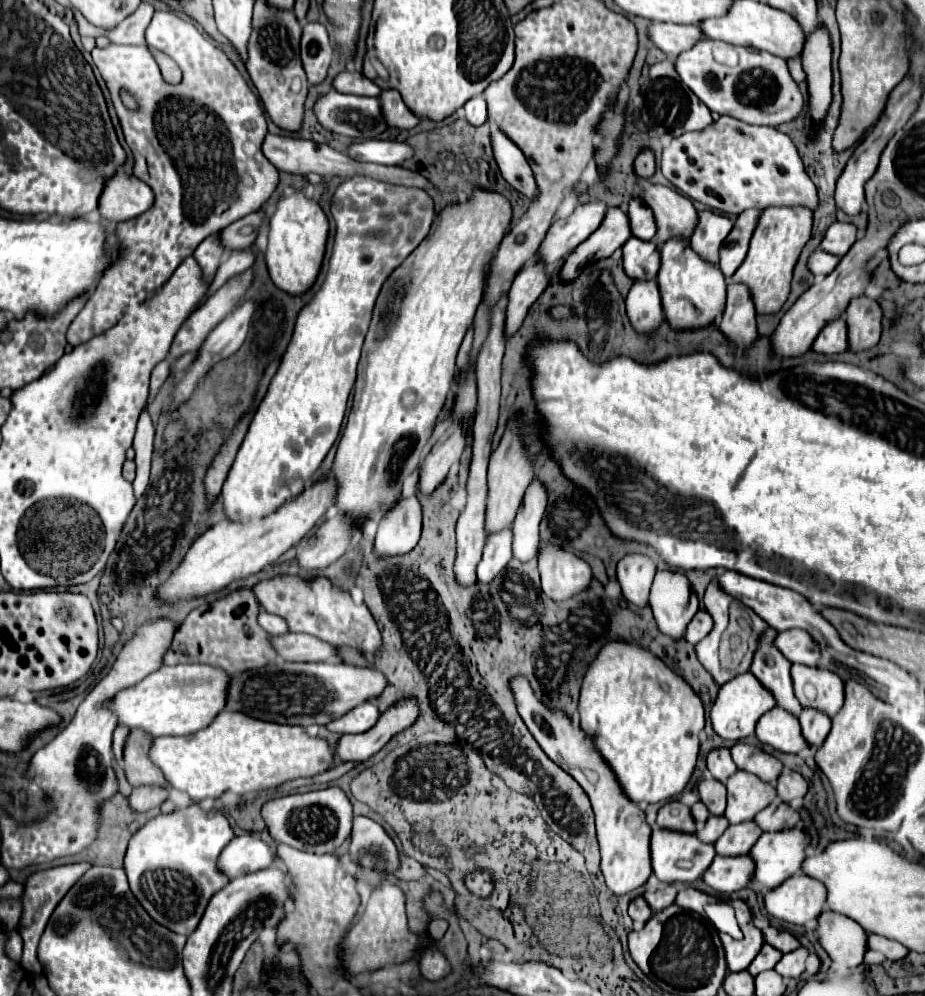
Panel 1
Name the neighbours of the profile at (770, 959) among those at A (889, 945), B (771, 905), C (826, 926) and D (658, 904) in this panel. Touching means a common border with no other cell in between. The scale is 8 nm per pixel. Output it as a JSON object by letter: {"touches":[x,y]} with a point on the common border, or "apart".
{"A":"apart","B":"apart","C":"apart","D":"apart"}

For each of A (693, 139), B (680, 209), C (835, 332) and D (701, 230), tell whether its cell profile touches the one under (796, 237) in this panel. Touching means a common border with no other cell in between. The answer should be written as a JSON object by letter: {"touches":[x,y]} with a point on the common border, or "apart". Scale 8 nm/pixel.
{"A":{"touches":[789,205]},"B":"apart","C":"apart","D":"apart"}

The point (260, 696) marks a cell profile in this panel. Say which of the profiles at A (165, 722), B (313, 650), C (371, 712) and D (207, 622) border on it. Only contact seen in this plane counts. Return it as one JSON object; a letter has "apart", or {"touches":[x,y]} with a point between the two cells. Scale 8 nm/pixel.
{"A":{"touches":[225,691]},"B":{"touches":[306,662]},"C":{"touches":[349,710]},"D":{"touches":[253,668]}}

